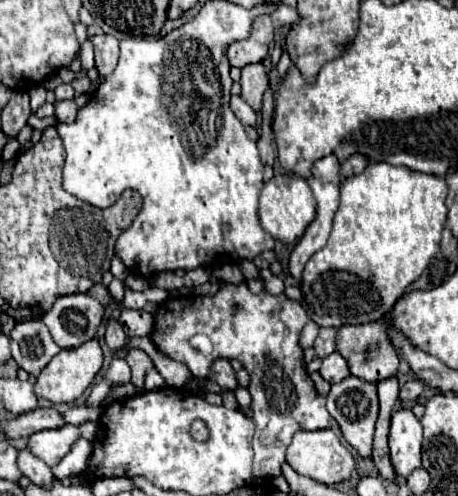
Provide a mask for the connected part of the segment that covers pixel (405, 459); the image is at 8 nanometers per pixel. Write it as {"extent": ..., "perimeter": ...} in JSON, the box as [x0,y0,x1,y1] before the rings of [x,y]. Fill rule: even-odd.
{"extent":[389,409,423,477],"perimeter":[[[399,409],[391,417],[389,449],[397,475],[407,477],[413,469],[421,467],[421,441],[423,427],[411,409]]]}

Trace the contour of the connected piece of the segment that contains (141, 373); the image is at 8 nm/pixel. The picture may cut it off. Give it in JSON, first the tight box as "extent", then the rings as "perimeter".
{"extent":[127,349,153,391],"perimeter":[[[131,349],[129,355],[127,355],[127,363],[131,367],[131,383],[137,387],[137,391],[143,389],[143,379],[145,379],[145,373],[153,367],[151,359],[147,357],[147,353],[143,353],[141,349]]]}

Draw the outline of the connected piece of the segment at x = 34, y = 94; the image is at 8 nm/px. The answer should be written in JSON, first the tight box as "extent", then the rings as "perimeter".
{"extent":[29,85,47,111],"perimeter":[[[37,85],[29,91],[30,107],[33,111],[45,103],[45,95],[47,95],[47,89],[43,85]]]}

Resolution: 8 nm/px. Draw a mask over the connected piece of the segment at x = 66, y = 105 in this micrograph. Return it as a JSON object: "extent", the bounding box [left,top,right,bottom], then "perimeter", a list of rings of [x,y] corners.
{"extent":[55,101,77,123],"perimeter":[[[57,101],[55,103],[55,117],[57,117],[57,121],[61,121],[61,123],[71,123],[71,121],[75,121],[75,115],[77,115],[77,105],[75,105],[75,101]]]}

